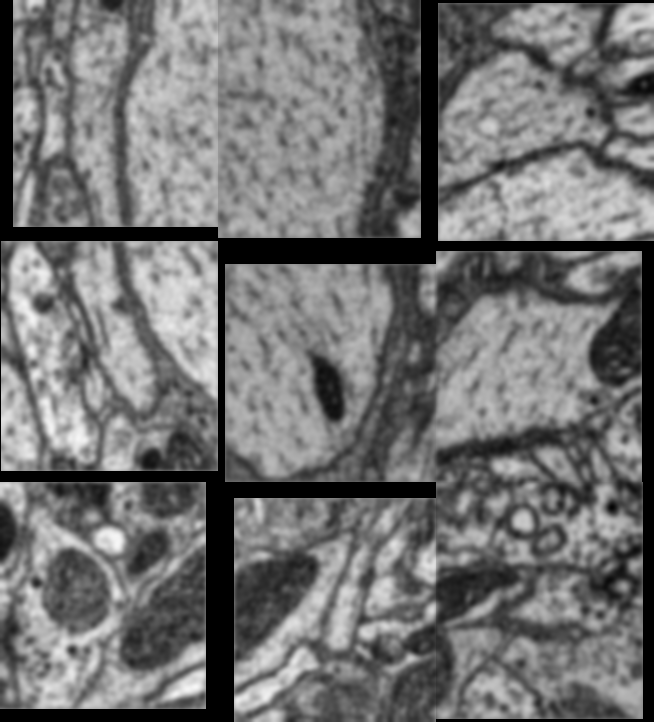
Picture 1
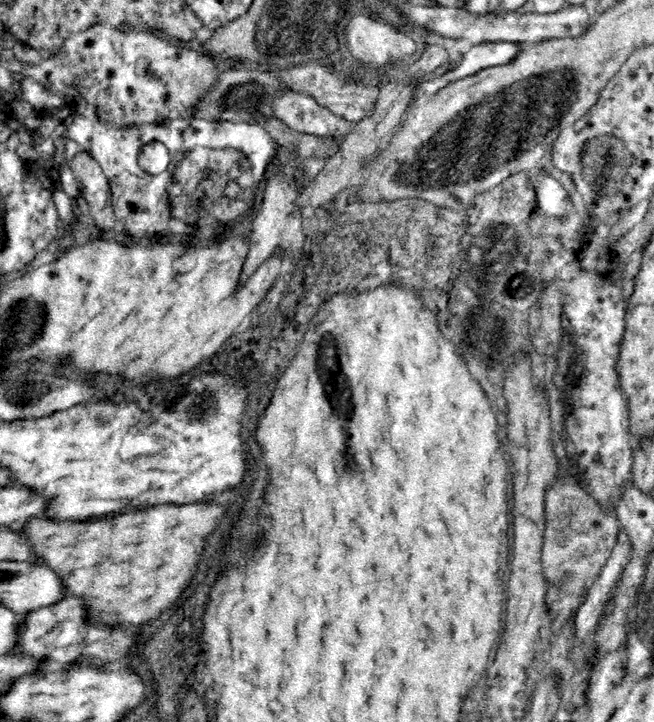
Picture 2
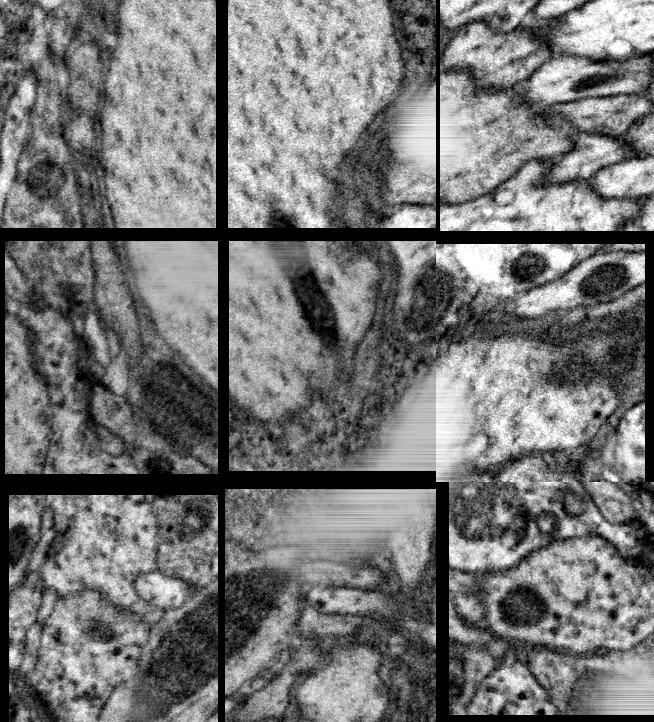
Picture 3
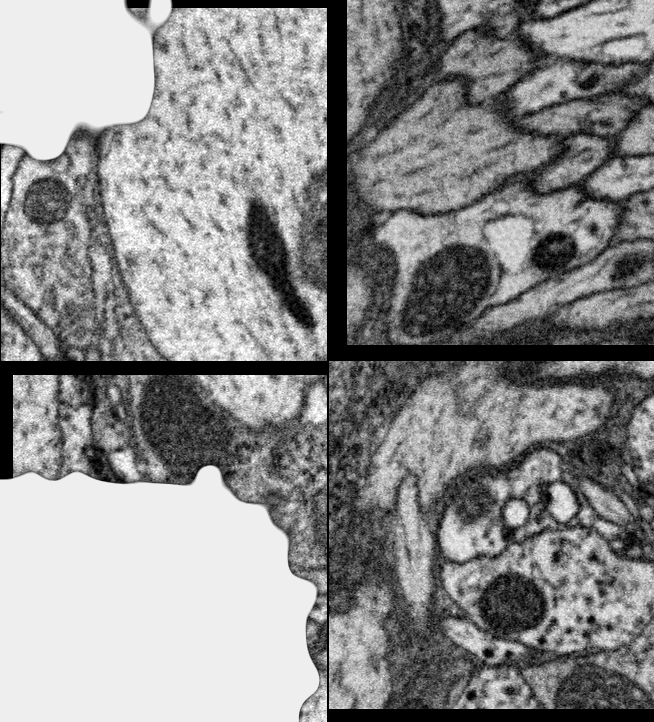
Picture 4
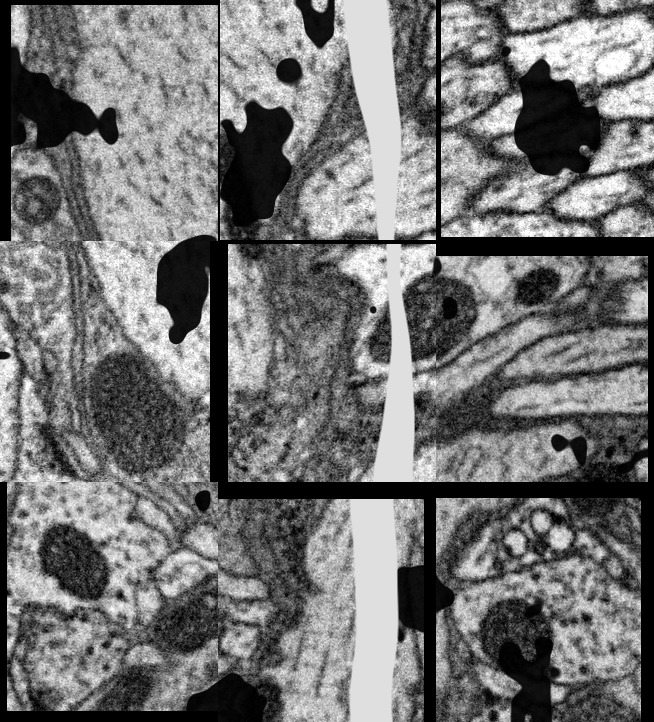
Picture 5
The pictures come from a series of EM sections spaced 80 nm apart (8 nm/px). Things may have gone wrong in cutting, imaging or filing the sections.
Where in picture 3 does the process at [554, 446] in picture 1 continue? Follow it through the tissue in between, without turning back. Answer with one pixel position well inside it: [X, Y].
[618, 508]

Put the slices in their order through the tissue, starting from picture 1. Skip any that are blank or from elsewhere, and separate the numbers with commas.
1, 2, 3, 4, 5

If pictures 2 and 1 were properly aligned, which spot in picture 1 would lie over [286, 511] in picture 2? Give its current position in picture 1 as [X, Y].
[321, 203]

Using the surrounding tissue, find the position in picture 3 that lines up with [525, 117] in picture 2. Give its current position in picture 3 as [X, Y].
[185, 651]

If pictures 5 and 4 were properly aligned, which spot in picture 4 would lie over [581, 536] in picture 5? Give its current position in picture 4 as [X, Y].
[584, 508]

